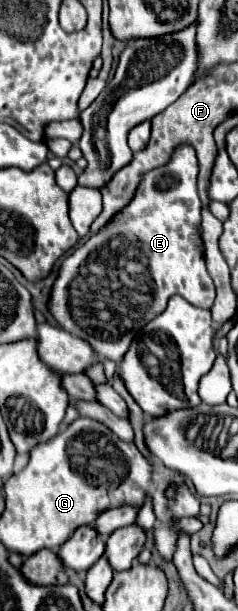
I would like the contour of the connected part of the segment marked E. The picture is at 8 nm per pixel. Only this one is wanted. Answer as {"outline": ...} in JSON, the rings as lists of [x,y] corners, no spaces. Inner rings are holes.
{"outline":[[[178,146],[166,166],[146,172],[136,190],[136,196],[124,210],[120,210],[98,234],[90,236],[62,262],[58,278],[52,286],[48,310],[64,330],[82,340],[88,340],[88,344],[92,344],[92,350],[102,360],[120,362],[136,332],[140,332],[144,324],[164,312],[168,298],[174,294],[182,296],[192,306],[204,310],[212,308],[214,282],[206,270],[202,244],[196,236],[196,226],[202,220],[202,206],[196,192],[196,176],[198,162],[194,148]]]}

